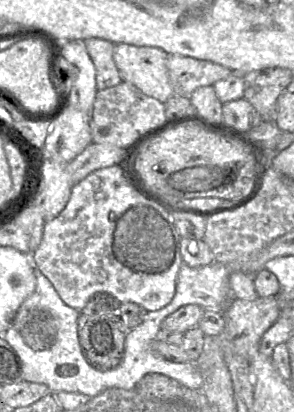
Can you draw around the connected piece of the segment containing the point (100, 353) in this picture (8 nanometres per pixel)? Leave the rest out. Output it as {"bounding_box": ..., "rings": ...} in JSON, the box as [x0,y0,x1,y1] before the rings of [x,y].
{"bounding_box":[77,293,128,371],"rings":[[[96,293],[79,311],[77,333],[83,354],[89,364],[100,371],[117,367],[124,358],[128,328],[121,315],[121,301],[110,293]]]}

